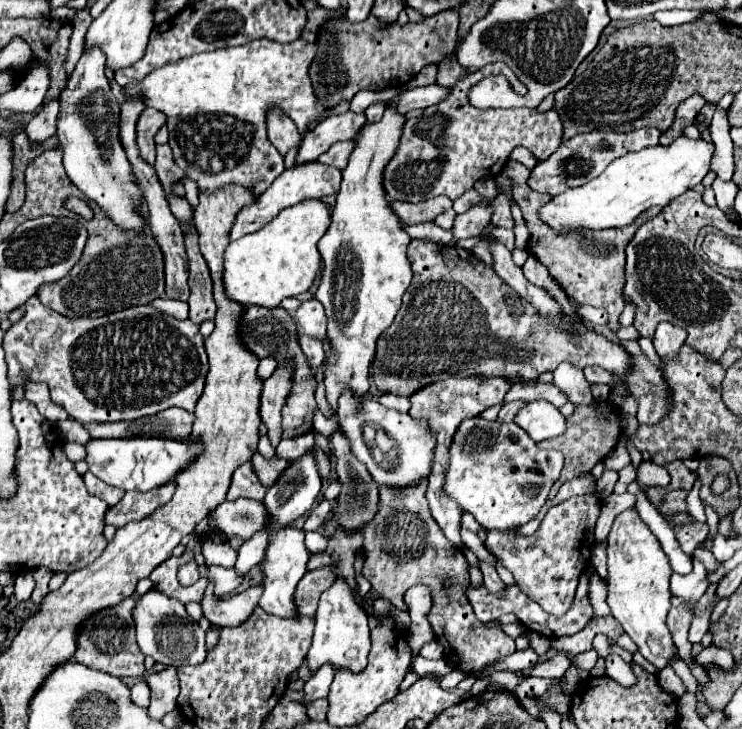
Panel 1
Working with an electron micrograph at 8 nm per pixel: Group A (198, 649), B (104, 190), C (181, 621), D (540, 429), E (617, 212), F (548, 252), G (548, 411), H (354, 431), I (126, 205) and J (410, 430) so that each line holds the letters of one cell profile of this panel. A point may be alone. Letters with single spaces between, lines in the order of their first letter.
A C
B I
D G
E
F
H J

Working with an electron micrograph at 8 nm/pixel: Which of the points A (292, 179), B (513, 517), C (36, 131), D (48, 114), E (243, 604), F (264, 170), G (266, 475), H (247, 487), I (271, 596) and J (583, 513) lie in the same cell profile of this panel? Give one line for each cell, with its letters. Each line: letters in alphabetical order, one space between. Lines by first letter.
A
B
C D
E
F
G
H
I
J

